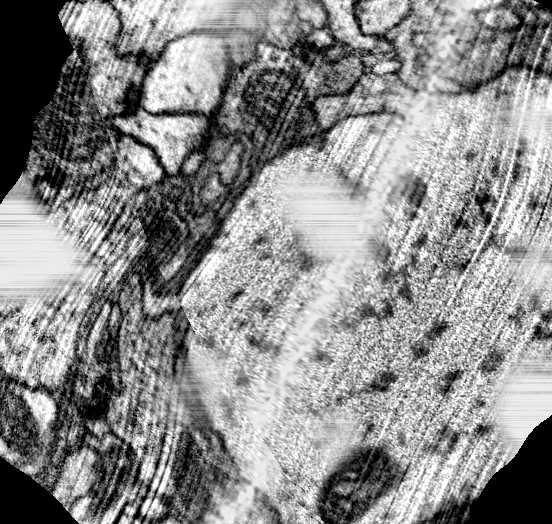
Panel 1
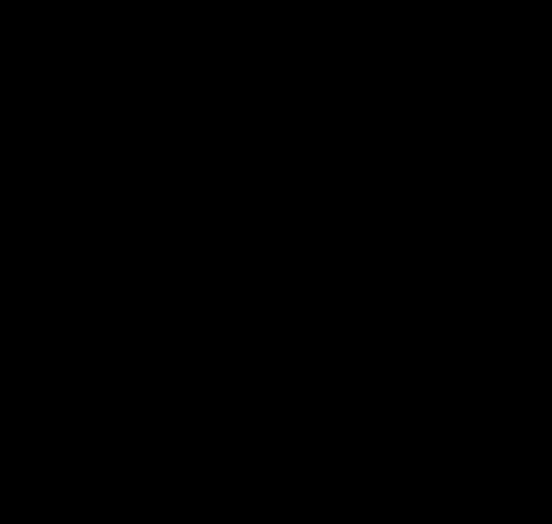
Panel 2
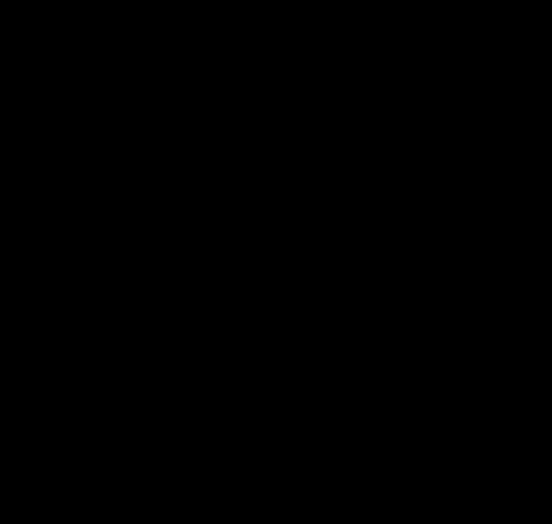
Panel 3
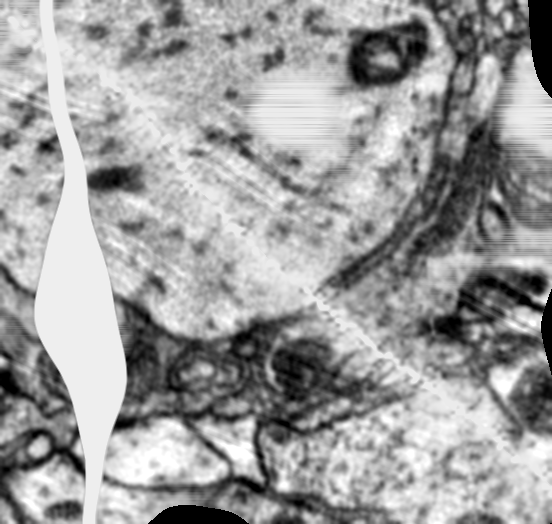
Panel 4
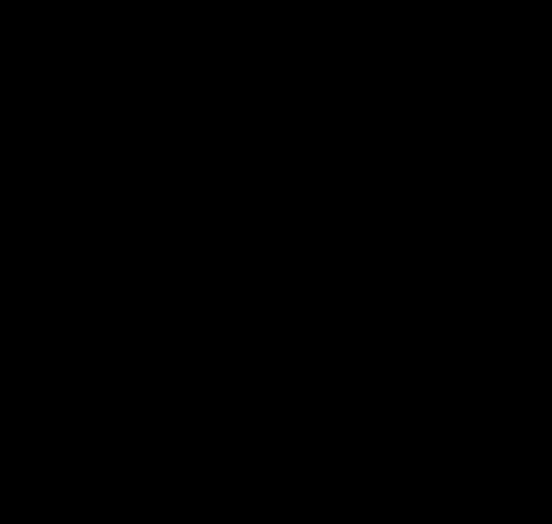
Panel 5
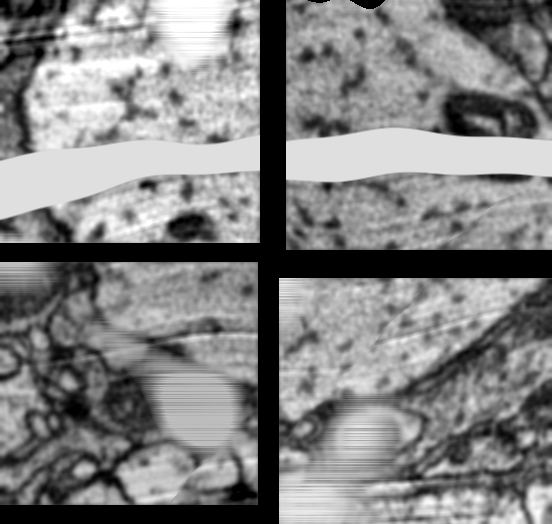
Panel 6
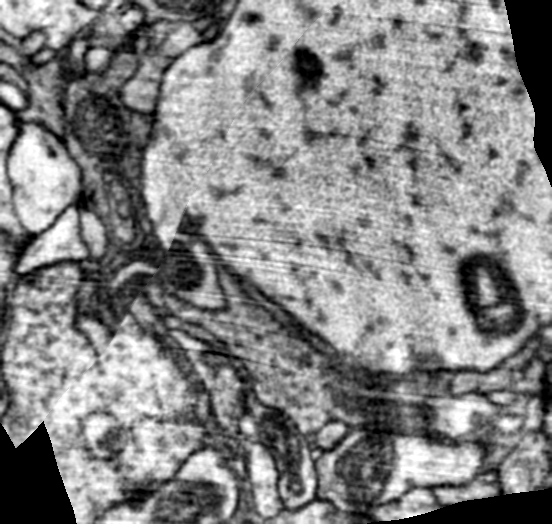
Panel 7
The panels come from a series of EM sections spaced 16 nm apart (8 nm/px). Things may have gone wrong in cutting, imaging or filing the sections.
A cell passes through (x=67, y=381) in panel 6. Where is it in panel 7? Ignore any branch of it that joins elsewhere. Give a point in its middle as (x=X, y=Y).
(x=96, y=58)

